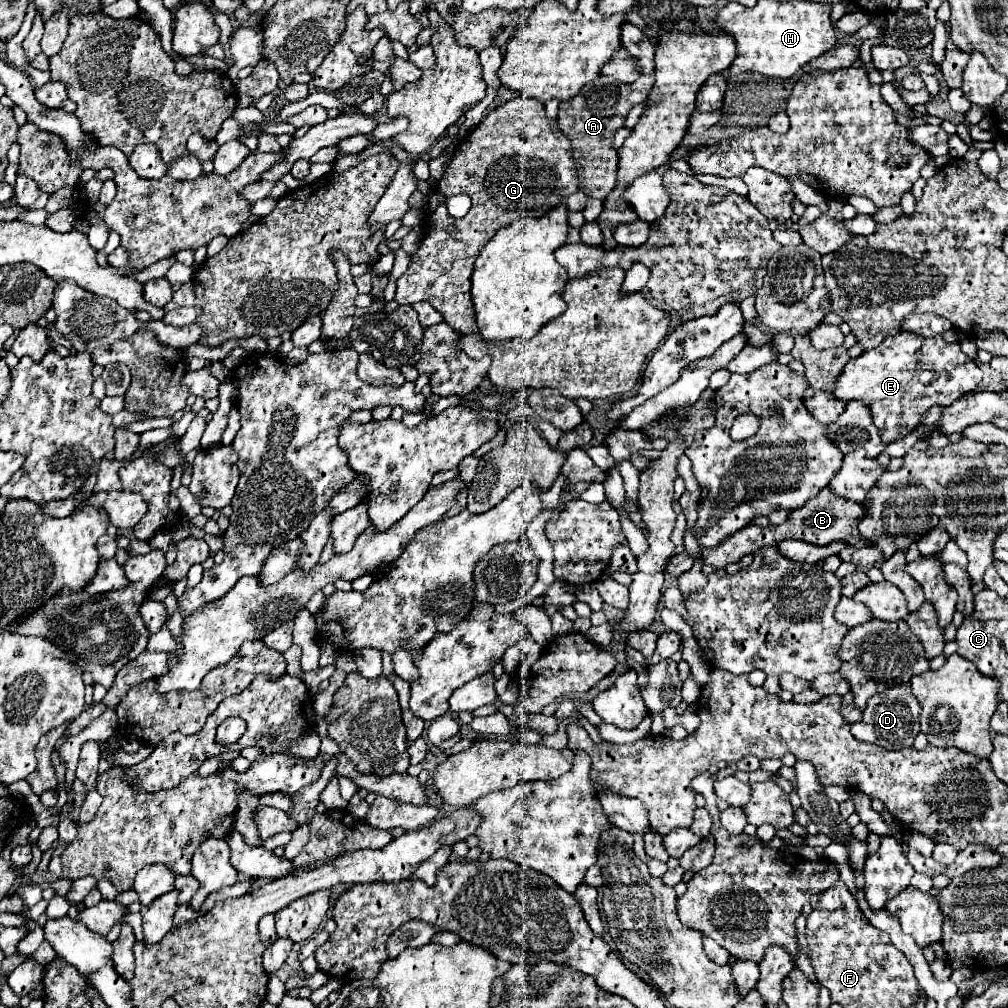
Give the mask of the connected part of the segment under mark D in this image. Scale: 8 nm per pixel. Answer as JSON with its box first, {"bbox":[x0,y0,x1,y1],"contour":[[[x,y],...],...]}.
{"bbox":[850,684,920,750],"contour":[[[902,684],[902,686],[888,688],[872,696],[872,700],[868,700],[868,706],[862,712],[862,720],[854,722],[850,728],[852,728],[852,734],[862,742],[878,744],[888,750],[896,750],[896,748],[912,746],[916,734],[920,732],[918,714],[920,714],[920,704],[910,692],[910,684]]]}

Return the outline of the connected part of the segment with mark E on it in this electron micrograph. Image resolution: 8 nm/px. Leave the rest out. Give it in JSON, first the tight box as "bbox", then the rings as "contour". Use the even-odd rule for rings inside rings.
{"bbox":[834,332,982,440],"contour":[[[898,332],[896,336],[890,336],[888,340],[884,340],[880,346],[866,350],[862,356],[850,360],[844,366],[844,372],[840,374],[840,380],[836,380],[836,392],[834,396],[838,400],[850,402],[850,400],[862,400],[864,404],[868,404],[868,408],[874,414],[874,424],[882,430],[884,440],[900,440],[902,436],[910,434],[912,430],[916,430],[922,424],[924,414],[932,408],[932,406],[950,406],[954,404],[954,400],[962,398],[964,394],[970,394],[976,390],[976,386],[982,380],[982,370],[976,366],[976,362],[972,358],[968,358],[962,350],[960,344],[948,344],[942,340],[942,336],[934,336],[934,338],[922,338],[910,332]],[[924,370],[934,372],[938,378],[932,386],[924,386],[920,382],[920,374]]]}

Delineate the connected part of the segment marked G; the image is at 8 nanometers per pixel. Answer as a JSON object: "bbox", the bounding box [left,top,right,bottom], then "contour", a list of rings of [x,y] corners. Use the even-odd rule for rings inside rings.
{"bbox":[396,96,578,334],"contour":[[[526,96],[514,98],[488,112],[468,134],[468,142],[456,148],[436,190],[446,198],[468,194],[472,198],[472,208],[464,218],[452,218],[446,204],[426,214],[426,226],[430,226],[430,230],[412,256],[408,270],[398,278],[396,302],[416,304],[426,300],[456,332],[474,334],[478,332],[470,296],[474,260],[500,226],[508,226],[522,216],[542,216],[560,200],[578,192],[570,140],[560,132],[556,120],[546,116],[540,100]],[[448,226],[456,226],[456,234],[448,234]]]}

